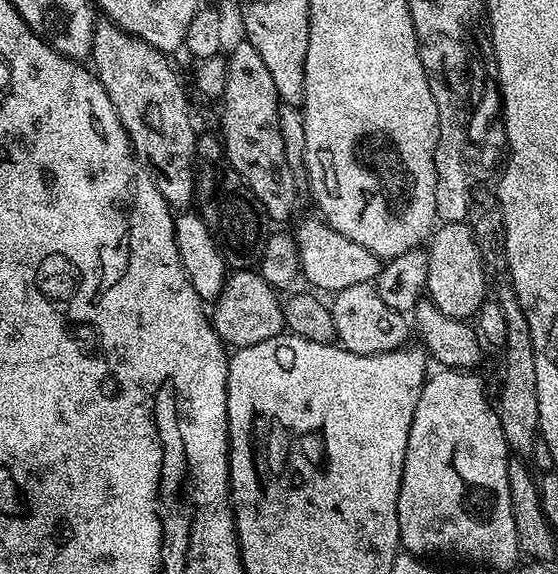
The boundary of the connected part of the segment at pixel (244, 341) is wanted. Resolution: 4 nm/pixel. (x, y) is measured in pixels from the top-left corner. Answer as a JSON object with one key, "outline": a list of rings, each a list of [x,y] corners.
{"outline":[[[234,270],[225,280],[225,288],[212,304],[213,328],[221,342],[236,349],[247,345],[259,345],[259,341],[274,339],[286,330],[285,308],[278,292],[263,281],[260,270]]]}

